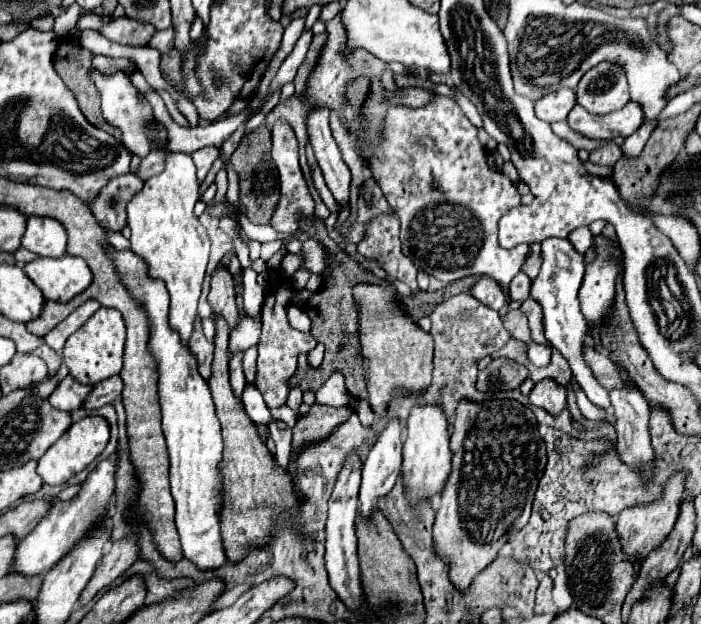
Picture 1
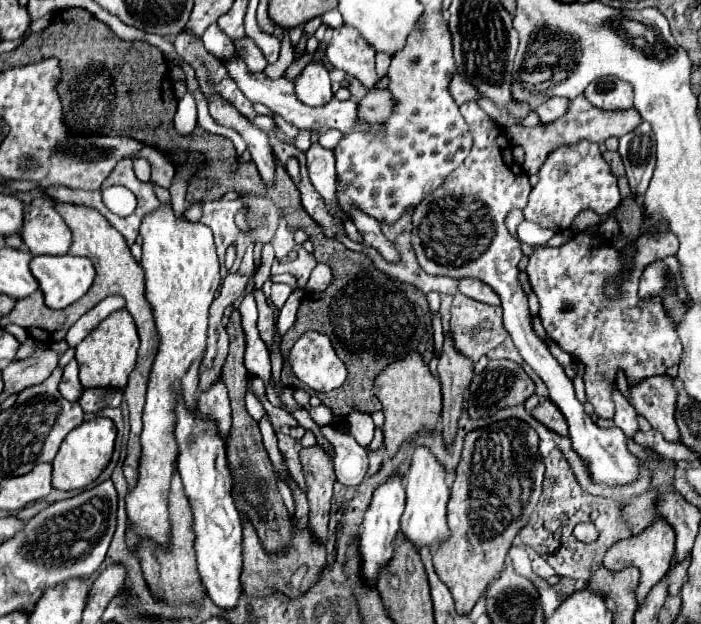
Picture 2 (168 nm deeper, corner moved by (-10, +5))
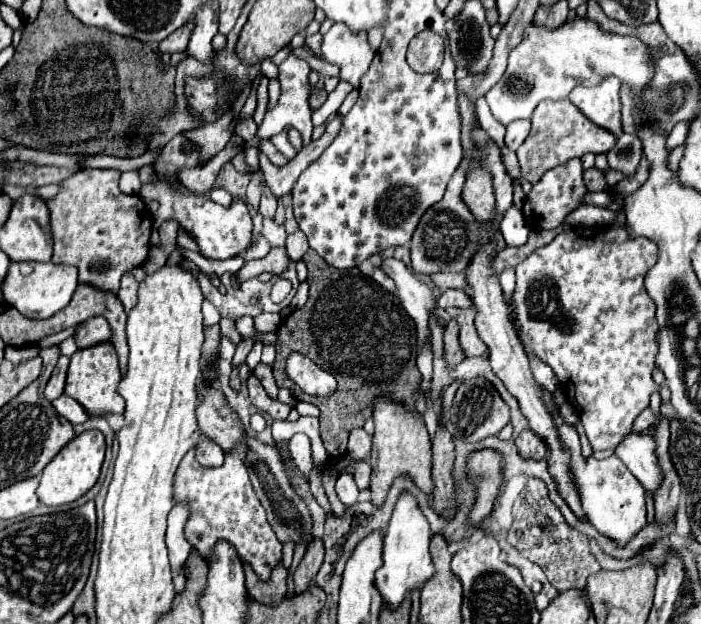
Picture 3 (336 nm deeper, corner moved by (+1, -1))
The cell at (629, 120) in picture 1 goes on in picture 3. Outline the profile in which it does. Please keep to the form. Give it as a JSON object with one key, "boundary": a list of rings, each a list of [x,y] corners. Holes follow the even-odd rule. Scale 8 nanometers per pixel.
{"boundary":[[[544,100],[538,104],[532,116],[532,130],[524,144],[518,148],[518,162],[522,168],[522,178],[536,184],[546,170],[556,164],[564,164],[572,158],[582,158],[584,154],[608,154],[616,144],[616,136],[608,130],[594,126],[584,114],[568,100]]]}

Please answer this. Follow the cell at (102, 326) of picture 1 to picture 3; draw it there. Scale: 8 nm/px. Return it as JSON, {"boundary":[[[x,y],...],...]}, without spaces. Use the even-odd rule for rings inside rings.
{"boundary":[[[100,344],[92,346],[88,350],[76,350],[70,358],[68,378],[66,378],[66,390],[64,394],[72,396],[90,416],[104,416],[104,414],[122,414],[124,412],[124,398],[116,392],[116,386],[120,384],[120,368],[114,346]]]}

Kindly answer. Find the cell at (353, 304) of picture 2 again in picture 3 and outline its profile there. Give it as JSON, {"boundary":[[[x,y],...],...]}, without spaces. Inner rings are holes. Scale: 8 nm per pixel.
{"boundary":[[[316,254],[304,256],[304,262],[308,266],[310,296],[304,308],[294,310],[280,324],[274,378],[280,388],[290,388],[298,402],[312,402],[320,408],[320,438],[330,460],[326,468],[330,468],[332,460],[346,456],[350,430],[364,426],[380,394],[392,394],[396,402],[406,402],[420,388],[422,376],[416,368],[416,327],[400,306],[400,300],[382,290],[380,284],[364,278],[358,268],[340,272]],[[292,352],[300,352],[312,358],[322,370],[330,370],[338,380],[336,394],[330,398],[308,396],[288,380],[284,362]]]}

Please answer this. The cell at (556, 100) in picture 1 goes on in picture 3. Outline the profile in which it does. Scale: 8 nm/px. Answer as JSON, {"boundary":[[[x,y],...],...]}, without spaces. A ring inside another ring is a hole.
{"boundary":[[[516,120],[516,122],[506,126],[506,140],[504,140],[504,144],[510,150],[516,152],[520,148],[520,144],[526,140],[528,134],[530,134],[530,120]]]}

